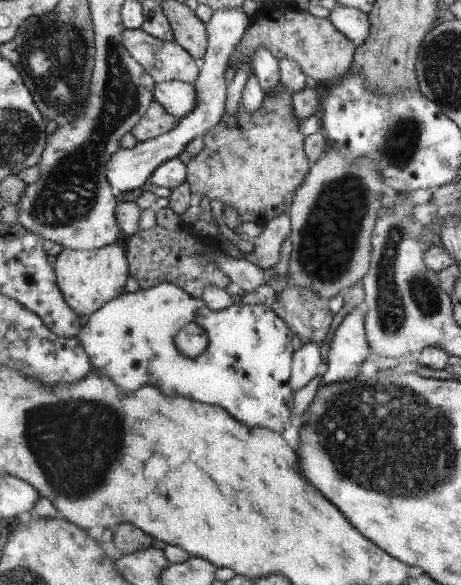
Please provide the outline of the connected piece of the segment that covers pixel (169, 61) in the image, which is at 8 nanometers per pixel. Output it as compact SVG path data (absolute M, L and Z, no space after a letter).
M143 28L127 30L124 42L131 53L151 73L155 83L181 80L194 84L198 78L200 62L195 61L177 41L161 41Z

